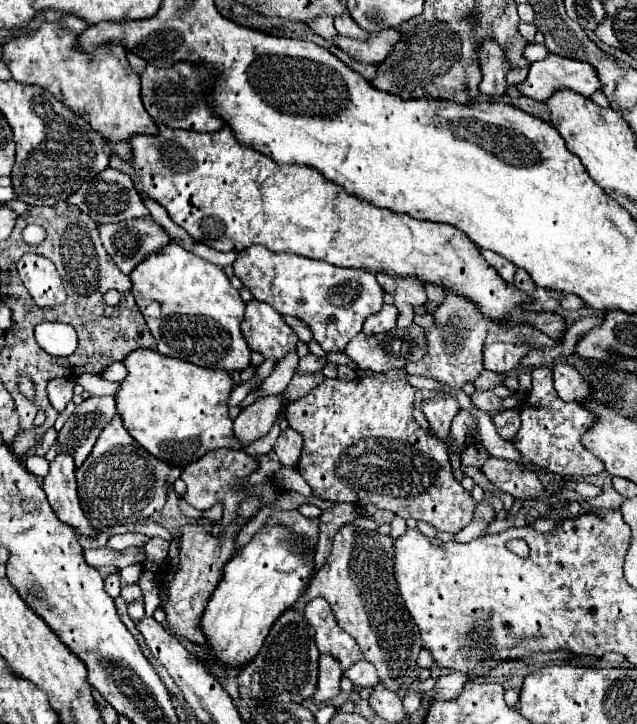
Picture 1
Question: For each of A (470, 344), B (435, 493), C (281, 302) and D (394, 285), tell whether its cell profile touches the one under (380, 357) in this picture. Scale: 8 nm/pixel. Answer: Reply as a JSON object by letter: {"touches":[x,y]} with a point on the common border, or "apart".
{"A":{"touches":[424,351]},"B":{"touches":[390,369]},"C":{"touches":[350,339]},"D":{"touches":[404,329]}}

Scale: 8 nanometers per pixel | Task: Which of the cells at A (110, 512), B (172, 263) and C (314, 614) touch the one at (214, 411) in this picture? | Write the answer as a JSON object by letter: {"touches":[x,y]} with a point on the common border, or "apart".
{"A":{"touches":[143,447]},"B":{"touches":[191,362]},"C":"apart"}

